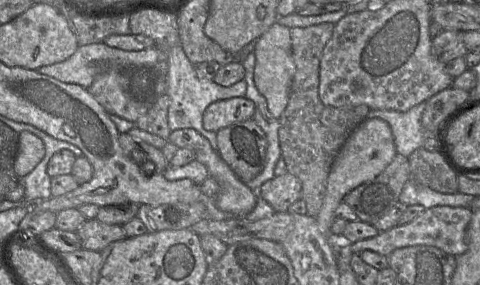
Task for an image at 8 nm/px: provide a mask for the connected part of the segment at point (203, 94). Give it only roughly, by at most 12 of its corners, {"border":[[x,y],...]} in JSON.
{"border":[[181,46],[167,48],[168,125],[193,128],[217,147],[202,119],[213,102],[245,97],[241,80],[200,79]]}

